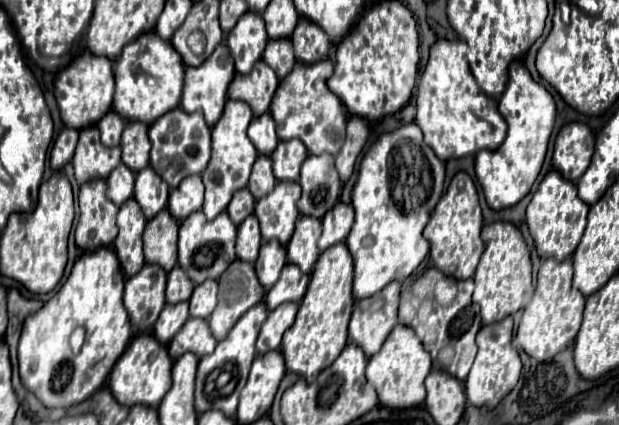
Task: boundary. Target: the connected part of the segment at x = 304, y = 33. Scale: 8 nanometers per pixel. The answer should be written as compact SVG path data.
M306 18L298 20L298 24L292 32L292 44L294 44L296 60L306 62L306 64L326 58L330 52L330 46L332 46L326 32L322 32L322 28L318 28L318 24L314 24L312 20L306 20Z

